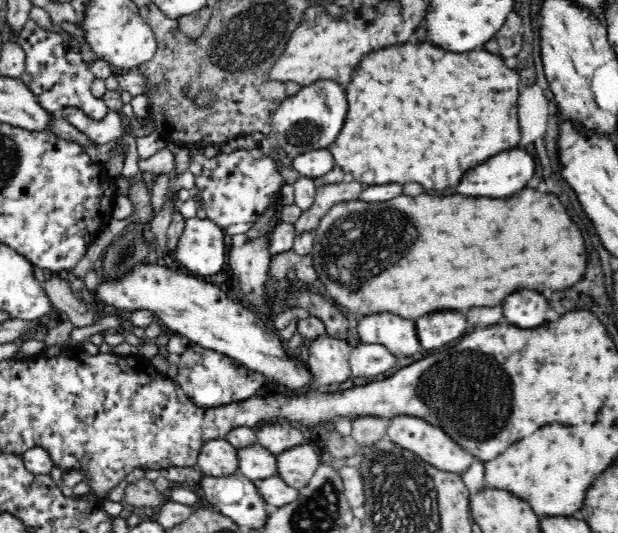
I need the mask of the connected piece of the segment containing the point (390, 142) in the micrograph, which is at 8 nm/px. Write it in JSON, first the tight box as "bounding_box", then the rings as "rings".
{"bounding_box":[328,43,520,189],"rings":[[[402,43],[362,56],[355,71],[344,88],[349,107],[344,127],[328,148],[336,165],[362,185],[416,181],[426,189],[452,187],[458,185],[464,171],[520,141],[516,111],[520,75],[506,67],[500,55],[488,51],[454,55],[432,43]]]}

